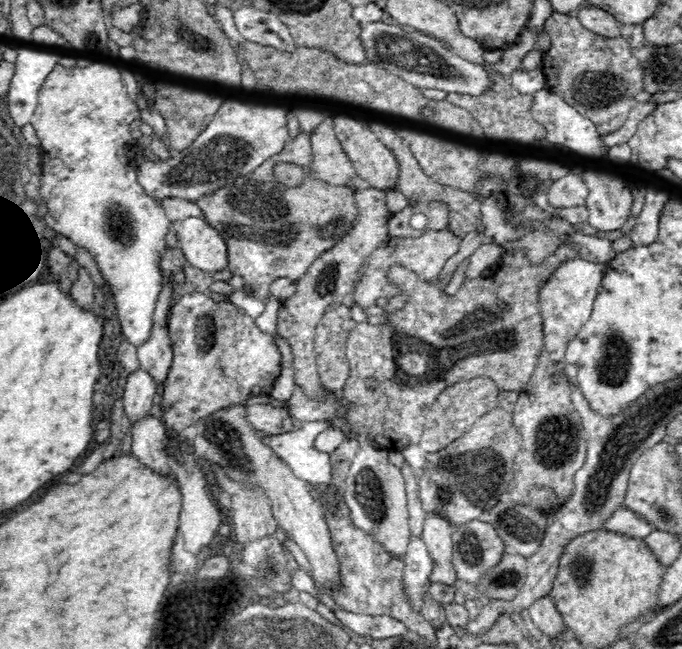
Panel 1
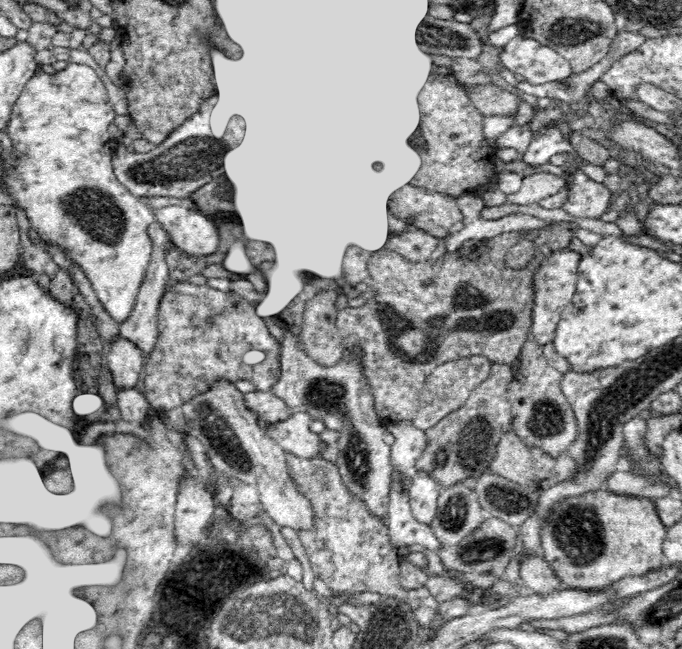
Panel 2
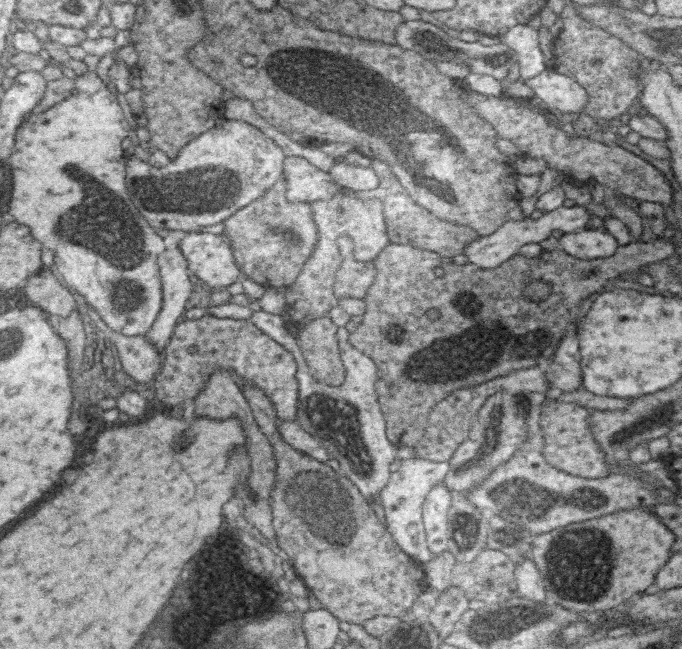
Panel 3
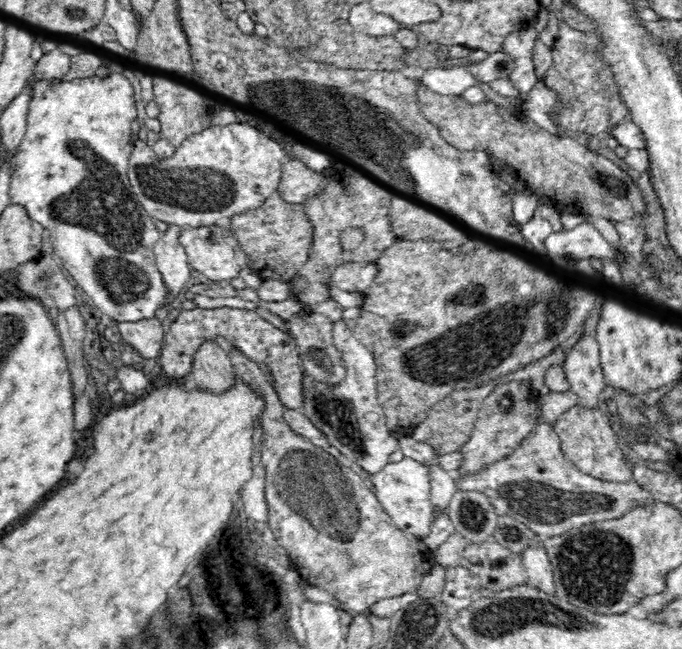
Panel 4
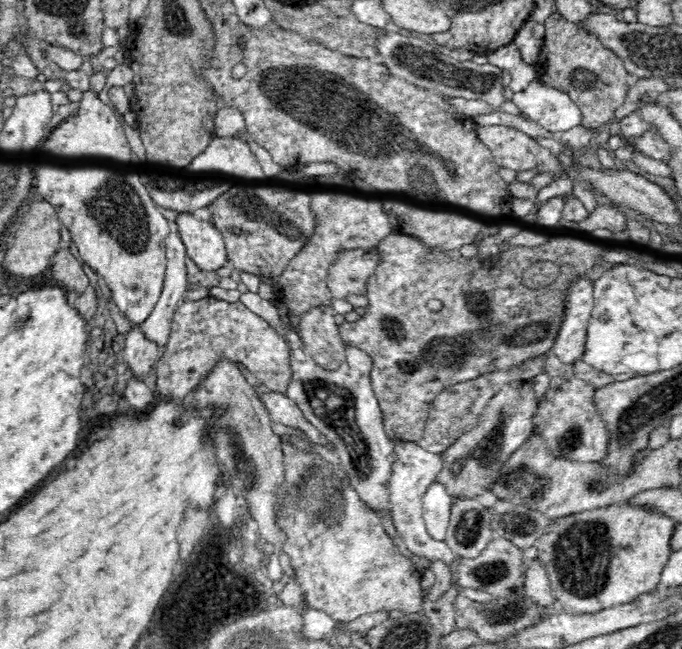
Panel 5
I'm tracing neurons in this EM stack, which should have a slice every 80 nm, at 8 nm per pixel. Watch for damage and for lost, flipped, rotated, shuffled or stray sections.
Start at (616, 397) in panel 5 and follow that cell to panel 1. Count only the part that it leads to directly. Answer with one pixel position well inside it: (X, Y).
(615, 444)

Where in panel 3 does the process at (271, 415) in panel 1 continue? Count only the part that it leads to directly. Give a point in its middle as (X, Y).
(297, 437)

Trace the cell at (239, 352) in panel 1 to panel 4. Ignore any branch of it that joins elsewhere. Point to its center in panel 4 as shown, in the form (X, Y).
(256, 337)

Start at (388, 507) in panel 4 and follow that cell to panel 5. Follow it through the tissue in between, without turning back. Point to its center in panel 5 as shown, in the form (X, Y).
(412, 473)

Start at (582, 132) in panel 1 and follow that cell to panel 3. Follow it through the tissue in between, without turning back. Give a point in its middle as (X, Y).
(560, 93)

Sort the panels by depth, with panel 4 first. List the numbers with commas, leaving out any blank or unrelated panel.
4, 3, 5, 2, 1

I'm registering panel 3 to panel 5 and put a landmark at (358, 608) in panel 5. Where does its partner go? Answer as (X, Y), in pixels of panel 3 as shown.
(365, 615)

